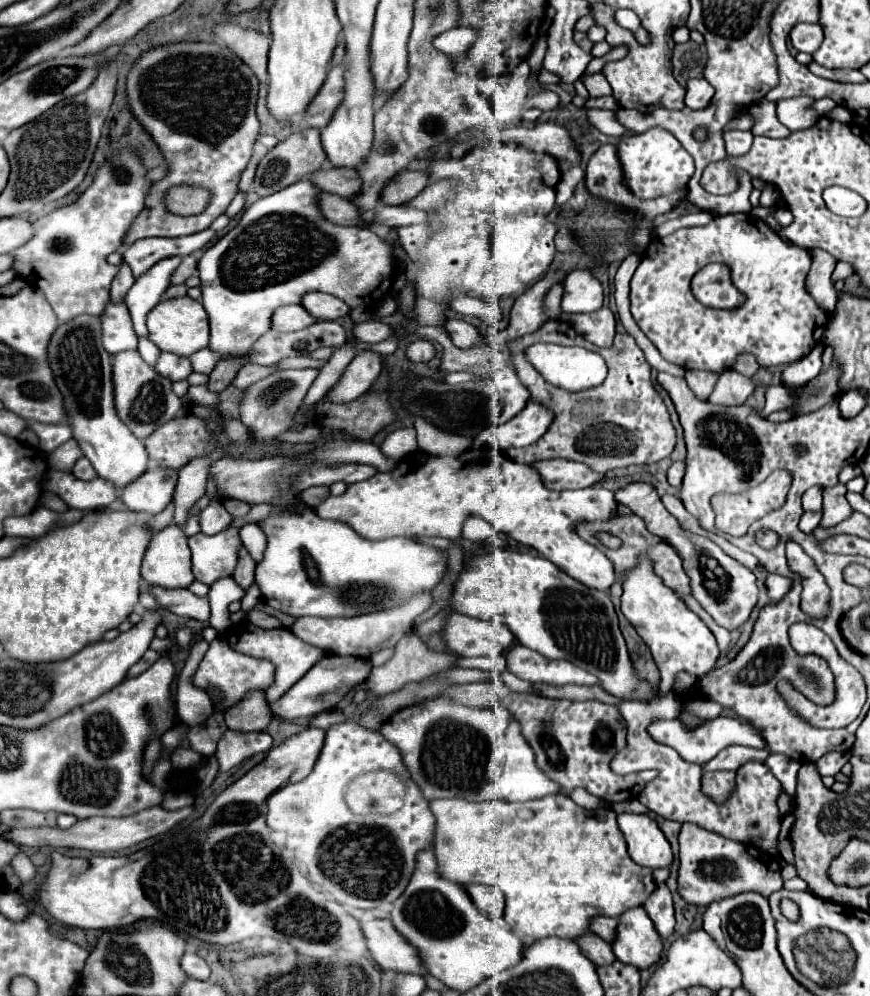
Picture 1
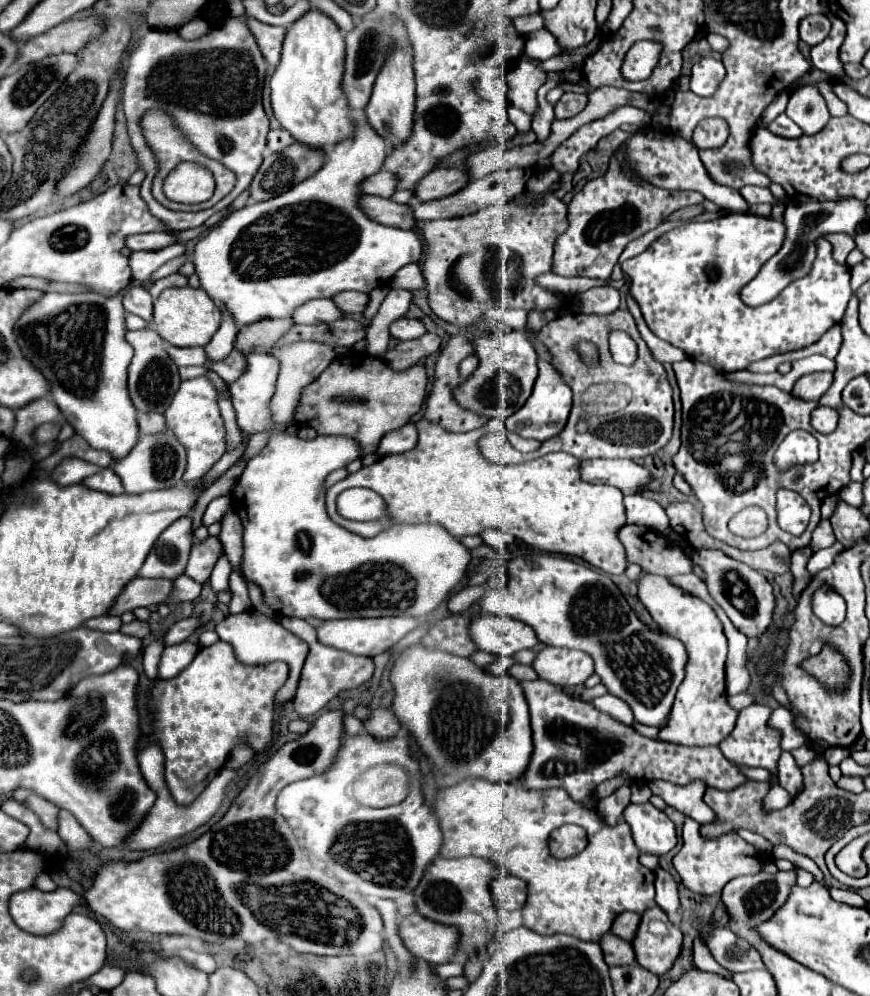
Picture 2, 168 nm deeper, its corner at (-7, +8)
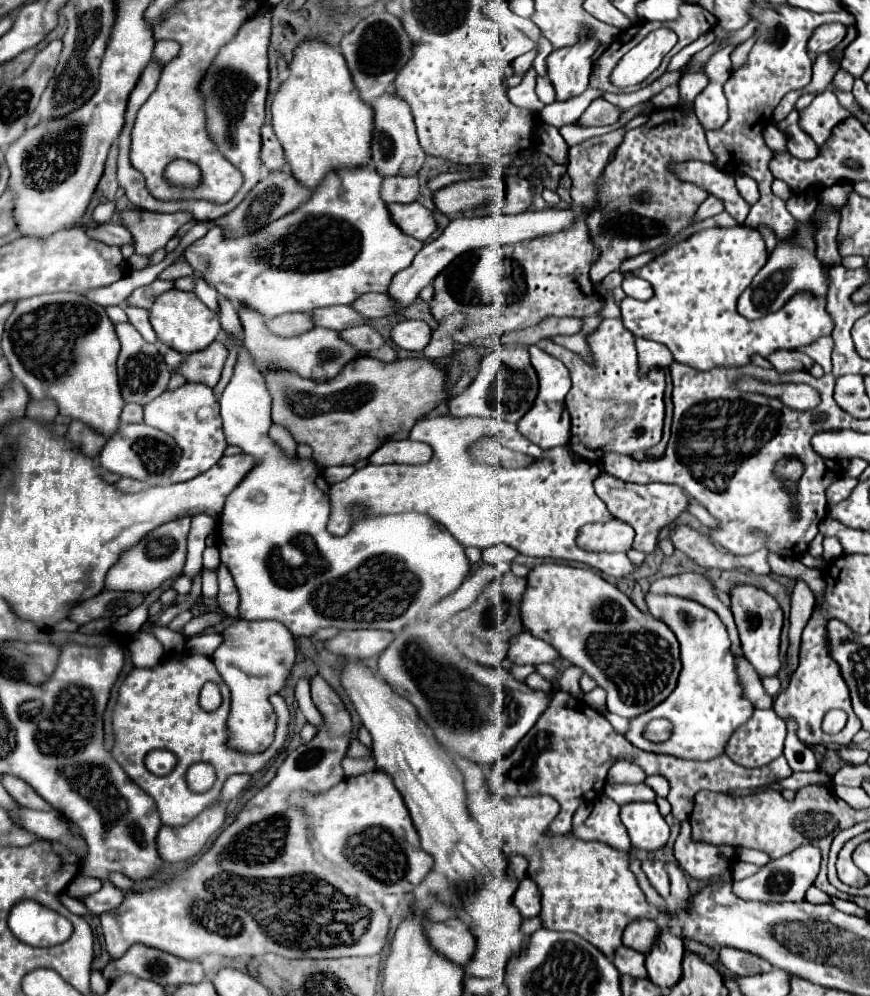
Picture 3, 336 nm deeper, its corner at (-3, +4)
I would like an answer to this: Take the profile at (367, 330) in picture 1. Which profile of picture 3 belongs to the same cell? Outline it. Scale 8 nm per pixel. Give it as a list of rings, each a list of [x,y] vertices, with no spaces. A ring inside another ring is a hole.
[[[400,321],[392,329],[392,341],[406,351],[422,351],[432,337],[432,329],[424,321]]]

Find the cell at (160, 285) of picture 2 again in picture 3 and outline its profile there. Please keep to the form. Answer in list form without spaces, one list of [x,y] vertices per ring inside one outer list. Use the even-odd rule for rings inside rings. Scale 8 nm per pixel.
[[[156,279],[154,283],[150,285],[144,285],[144,287],[138,287],[126,301],[124,305],[128,307],[142,307],[142,309],[150,309],[152,303],[156,301],[156,297],[160,297],[162,293],[166,293],[168,289],[172,289],[174,283],[172,281],[162,281],[162,279]]]

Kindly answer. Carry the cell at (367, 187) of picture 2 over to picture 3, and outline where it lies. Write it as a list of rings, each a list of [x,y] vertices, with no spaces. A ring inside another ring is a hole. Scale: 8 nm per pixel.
[[[418,177],[382,181],[382,199],[386,203],[414,203],[418,199],[418,193],[420,193]]]

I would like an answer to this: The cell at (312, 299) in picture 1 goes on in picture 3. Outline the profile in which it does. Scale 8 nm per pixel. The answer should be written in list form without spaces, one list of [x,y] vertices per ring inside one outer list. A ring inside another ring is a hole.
[[[372,293],[372,295],[362,295],[354,305],[356,311],[360,311],[364,317],[374,319],[374,317],[386,317],[394,311],[394,301],[386,293]]]

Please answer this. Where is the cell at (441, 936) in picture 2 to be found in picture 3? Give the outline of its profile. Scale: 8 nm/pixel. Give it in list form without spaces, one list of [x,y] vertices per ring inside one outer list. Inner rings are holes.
[[[454,917],[454,919],[442,921],[442,923],[428,923],[426,935],[428,935],[432,947],[436,947],[436,951],[444,953],[444,957],[448,957],[450,961],[454,961],[462,967],[472,961],[472,955],[476,949],[476,939],[472,937],[470,929],[466,927],[466,923],[462,919]]]

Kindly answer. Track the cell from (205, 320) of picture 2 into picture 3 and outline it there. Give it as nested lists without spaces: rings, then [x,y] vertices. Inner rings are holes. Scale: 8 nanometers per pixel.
[[[170,289],[166,291],[164,295],[160,295],[152,309],[150,309],[150,323],[158,335],[158,339],[162,343],[166,343],[168,347],[188,355],[188,353],[193,353],[208,347],[218,331],[216,331],[216,323],[218,321],[218,313],[208,309],[198,297],[196,293],[186,293],[186,291],[178,291],[178,289]]]

